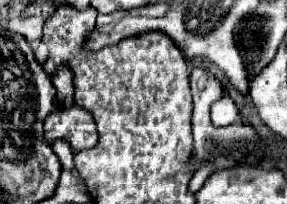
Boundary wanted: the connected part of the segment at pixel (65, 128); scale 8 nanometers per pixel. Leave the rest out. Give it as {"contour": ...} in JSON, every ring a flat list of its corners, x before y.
{"contour":[[78,105,52,111,44,121,44,137,48,143,54,139,66,139,74,151,88,149,98,143,94,117,90,117,90,113]]}

